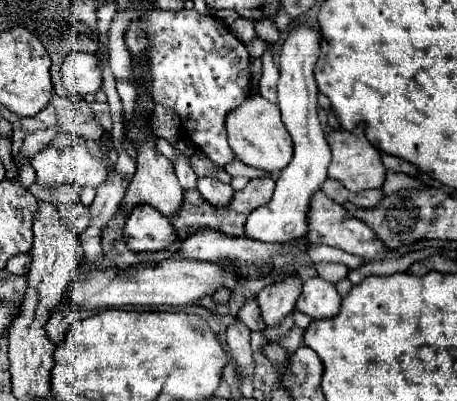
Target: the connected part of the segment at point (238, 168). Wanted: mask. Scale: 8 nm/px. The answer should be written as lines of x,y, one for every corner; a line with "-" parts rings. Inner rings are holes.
234,159
234,161
230,161
226,167
224,167
226,171
228,171
228,175
232,175
232,177
238,177
238,175
244,175
244,177
248,177
248,179
254,179
254,177
272,177
270,173
264,173
264,171
258,171
258,169
252,169
252,167
248,167
248,165
244,165
242,161
238,161
238,159

